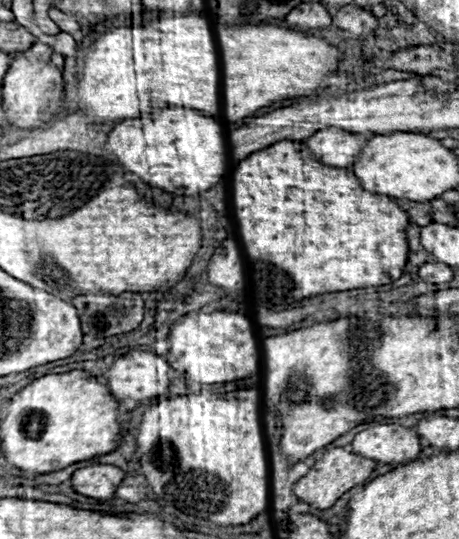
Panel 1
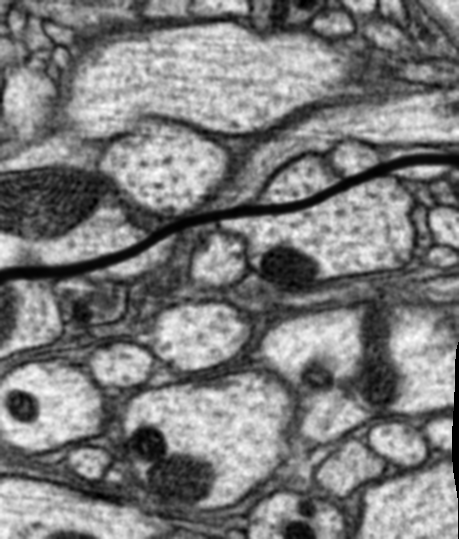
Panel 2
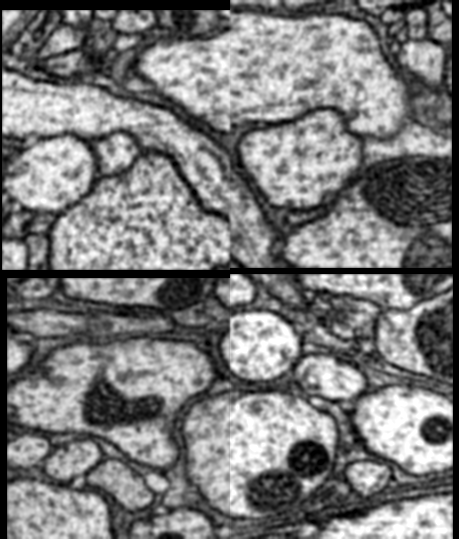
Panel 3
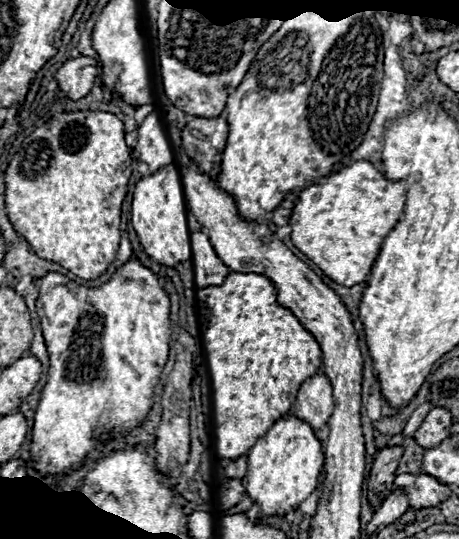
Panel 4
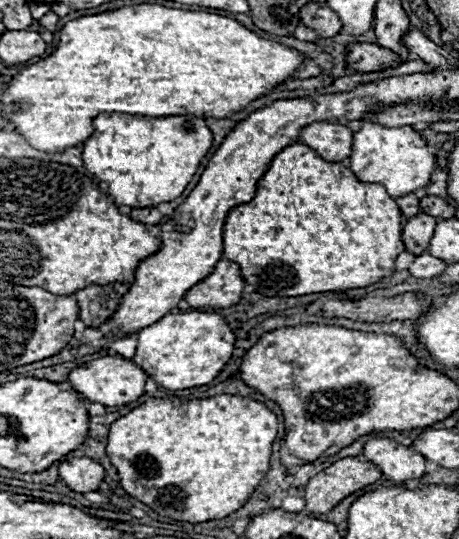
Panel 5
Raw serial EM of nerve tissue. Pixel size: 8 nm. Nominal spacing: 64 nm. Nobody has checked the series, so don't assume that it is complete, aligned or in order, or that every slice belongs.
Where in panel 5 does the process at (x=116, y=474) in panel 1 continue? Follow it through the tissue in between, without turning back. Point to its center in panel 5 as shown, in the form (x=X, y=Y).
(x=82, y=474)

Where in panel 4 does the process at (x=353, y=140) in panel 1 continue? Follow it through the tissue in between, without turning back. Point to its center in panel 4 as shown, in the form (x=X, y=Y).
(x=313, y=403)

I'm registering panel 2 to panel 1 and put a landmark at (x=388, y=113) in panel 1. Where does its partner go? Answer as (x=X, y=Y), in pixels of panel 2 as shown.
(x=410, y=126)

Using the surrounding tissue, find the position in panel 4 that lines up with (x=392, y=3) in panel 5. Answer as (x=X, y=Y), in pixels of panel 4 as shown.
(x=429, y=497)

